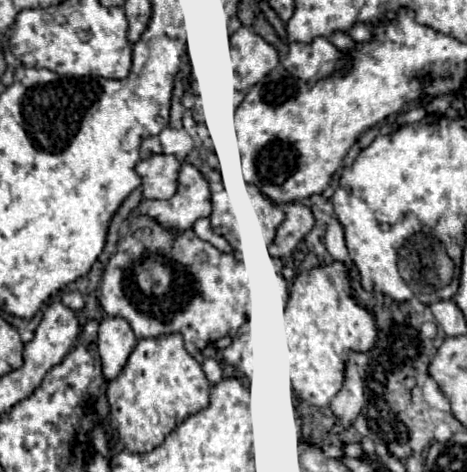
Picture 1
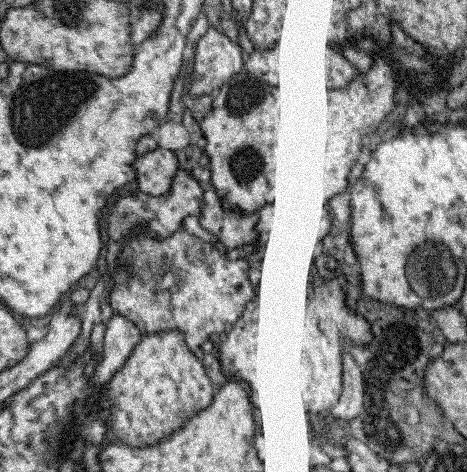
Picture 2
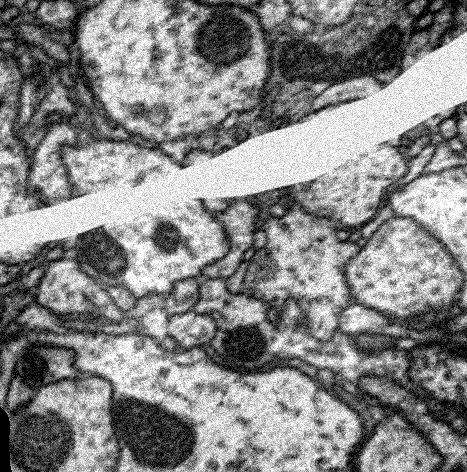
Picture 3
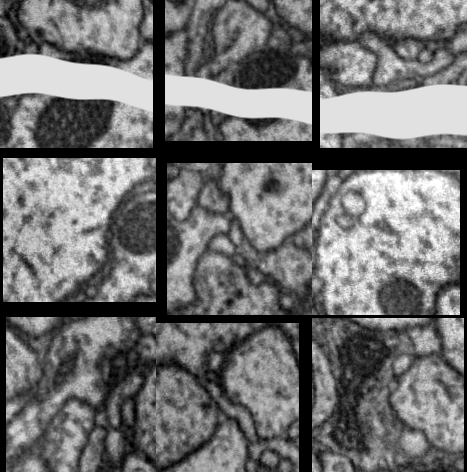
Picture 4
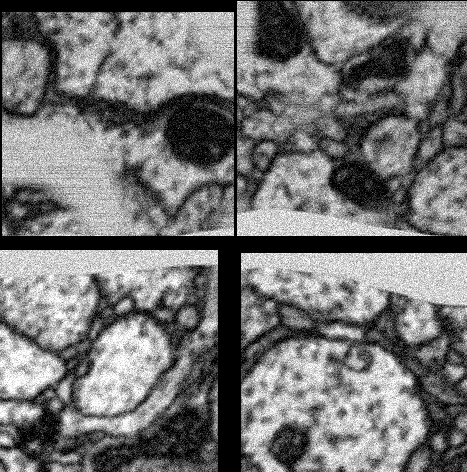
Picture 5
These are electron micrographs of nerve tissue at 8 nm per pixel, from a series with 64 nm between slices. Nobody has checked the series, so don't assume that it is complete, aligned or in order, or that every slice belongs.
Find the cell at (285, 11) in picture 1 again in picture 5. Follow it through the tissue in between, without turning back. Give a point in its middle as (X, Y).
(456, 134)

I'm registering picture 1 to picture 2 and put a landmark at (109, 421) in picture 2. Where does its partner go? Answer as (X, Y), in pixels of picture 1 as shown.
(112, 426)

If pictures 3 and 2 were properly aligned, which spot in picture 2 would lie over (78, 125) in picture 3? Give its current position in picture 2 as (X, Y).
(375, 112)

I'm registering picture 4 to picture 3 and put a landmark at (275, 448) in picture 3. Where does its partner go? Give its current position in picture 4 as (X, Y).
(30, 228)

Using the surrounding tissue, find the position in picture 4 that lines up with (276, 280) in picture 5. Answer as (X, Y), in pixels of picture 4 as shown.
(271, 228)

